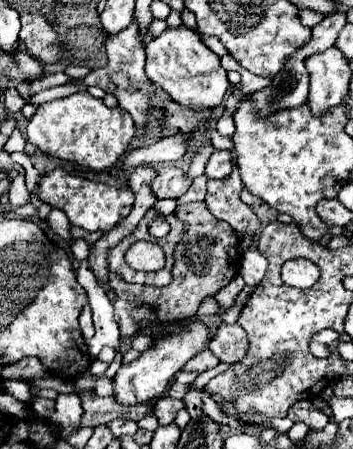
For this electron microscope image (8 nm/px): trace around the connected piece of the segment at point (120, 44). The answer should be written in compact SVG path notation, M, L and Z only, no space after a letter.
M131 23L131 27L127 27L119 35L111 35L111 39L107 39L105 43L105 53L107 53L107 65L91 71L85 79L73 79L73 81L85 81L87 85L101 87L105 93L115 95L119 107L133 117L137 131L143 135L143 129L149 123L149 109L153 107L153 93L157 87L145 75L145 49L143 45L139 45L137 23Z

